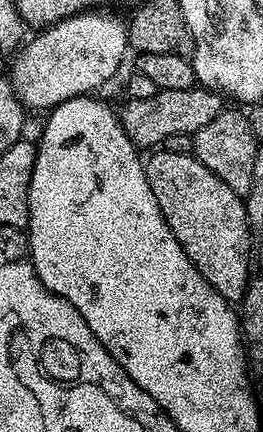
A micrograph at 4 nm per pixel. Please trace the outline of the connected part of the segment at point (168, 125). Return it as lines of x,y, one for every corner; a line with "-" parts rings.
195,84
186,90
159,90
157,94
148,96
148,100
131,98
125,104
127,106
120,110
124,132
139,148
158,148
164,140
168,140
168,136
193,136
197,130
204,128
204,124
216,120
216,116
220,116
224,109
224,98
217,90
207,90

